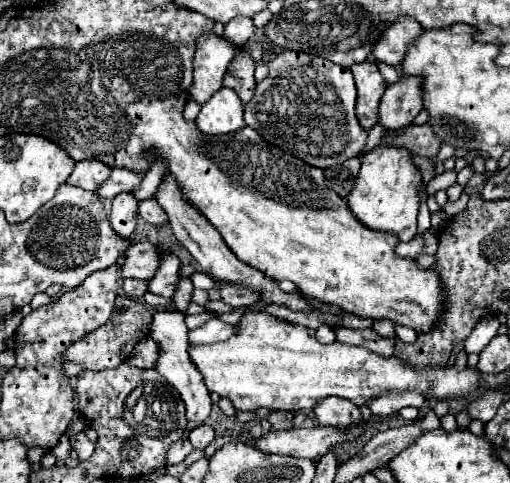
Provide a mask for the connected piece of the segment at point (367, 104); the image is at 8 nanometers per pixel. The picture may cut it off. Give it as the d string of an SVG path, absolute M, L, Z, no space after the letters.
M373 60L353 64L351 72L357 84L357 120L369 132L377 124L377 106L387 84Z

